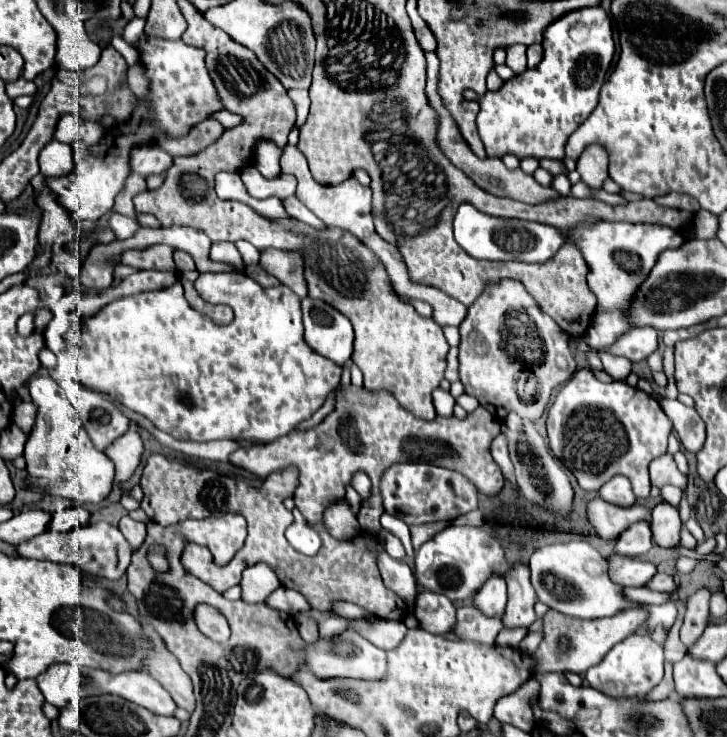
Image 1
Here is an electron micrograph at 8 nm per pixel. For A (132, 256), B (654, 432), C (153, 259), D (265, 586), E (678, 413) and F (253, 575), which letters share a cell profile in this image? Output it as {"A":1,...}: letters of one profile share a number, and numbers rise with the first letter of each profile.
{"A":1,"B":2,"C":1,"D":3,"E":4,"F":3}

